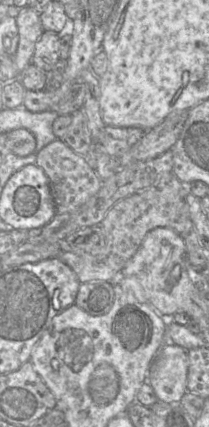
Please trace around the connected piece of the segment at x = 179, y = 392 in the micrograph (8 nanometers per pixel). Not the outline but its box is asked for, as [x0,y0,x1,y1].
[147,342,188,403]

